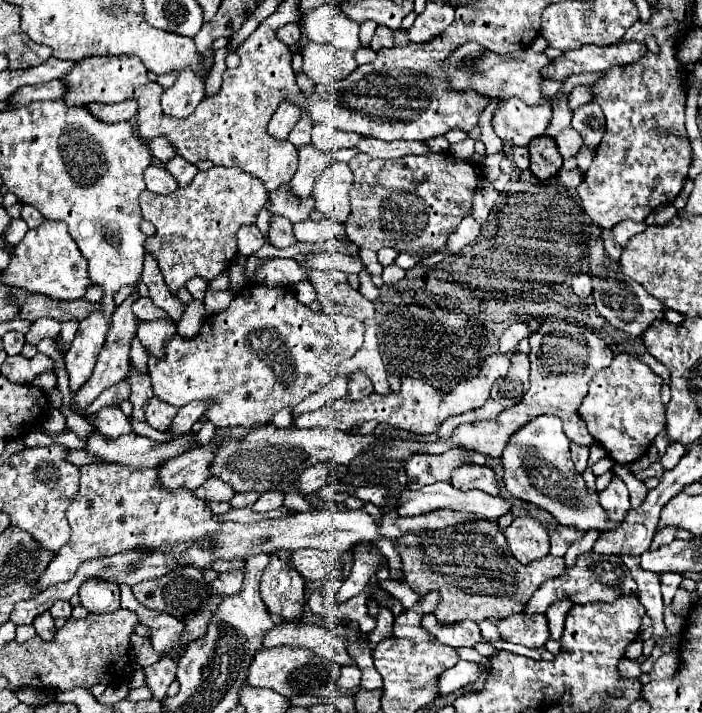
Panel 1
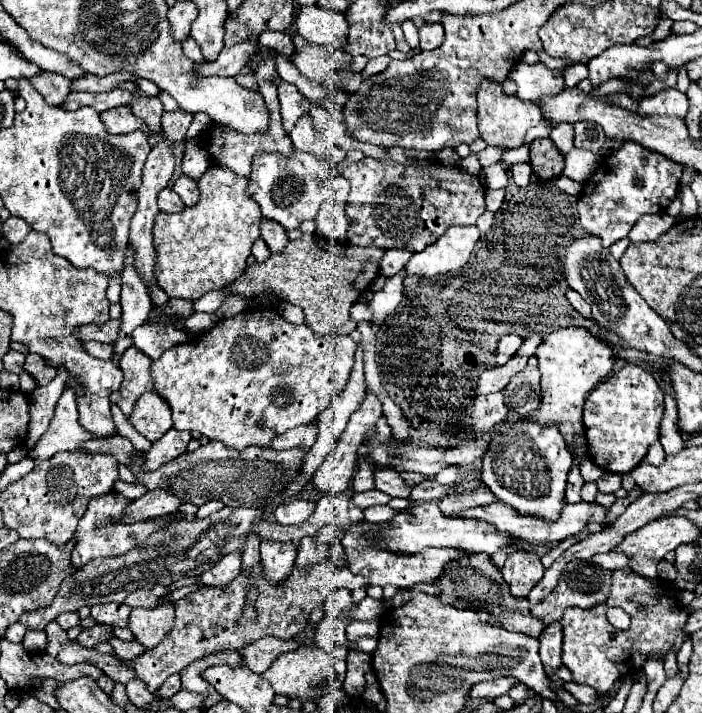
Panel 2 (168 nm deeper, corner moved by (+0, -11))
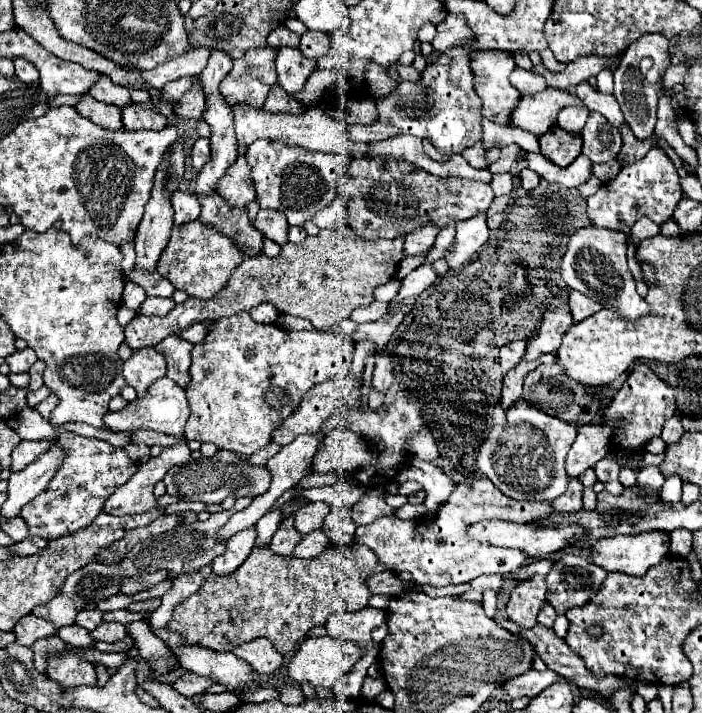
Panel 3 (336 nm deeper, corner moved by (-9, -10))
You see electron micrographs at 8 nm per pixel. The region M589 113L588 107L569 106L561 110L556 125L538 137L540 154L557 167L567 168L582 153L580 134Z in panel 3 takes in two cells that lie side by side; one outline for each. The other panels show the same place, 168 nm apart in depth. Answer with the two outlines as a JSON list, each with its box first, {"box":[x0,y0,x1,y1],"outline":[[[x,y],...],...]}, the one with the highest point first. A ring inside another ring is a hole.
[{"box":[556,107,589,136],"outline":[[[566,107],[558,114],[556,125],[559,125],[566,133],[578,136],[585,127],[589,113],[588,107]]]},{"box":[538,125,582,168],"outline":[[[559,125],[553,126],[538,137],[540,154],[551,160],[557,167],[567,168],[582,153],[580,135],[566,133]]]}]

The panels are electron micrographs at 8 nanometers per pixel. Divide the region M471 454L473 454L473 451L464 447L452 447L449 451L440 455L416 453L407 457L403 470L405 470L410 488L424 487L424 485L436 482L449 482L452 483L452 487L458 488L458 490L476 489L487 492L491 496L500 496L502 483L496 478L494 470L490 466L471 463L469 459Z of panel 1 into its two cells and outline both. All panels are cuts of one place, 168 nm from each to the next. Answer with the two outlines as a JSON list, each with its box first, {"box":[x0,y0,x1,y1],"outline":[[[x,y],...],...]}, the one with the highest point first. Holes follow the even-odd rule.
[{"box":[405,447,473,488],"outline":[[[452,447],[440,455],[416,453],[405,460],[405,470],[410,488],[424,487],[436,482],[452,480],[452,471],[463,465],[471,465],[469,455],[473,451],[464,447]]]},{"box":[452,465,502,496],"outline":[[[463,465],[452,471],[452,487],[458,490],[481,490],[491,496],[500,496],[502,483],[496,478],[494,470],[490,466]]]}]

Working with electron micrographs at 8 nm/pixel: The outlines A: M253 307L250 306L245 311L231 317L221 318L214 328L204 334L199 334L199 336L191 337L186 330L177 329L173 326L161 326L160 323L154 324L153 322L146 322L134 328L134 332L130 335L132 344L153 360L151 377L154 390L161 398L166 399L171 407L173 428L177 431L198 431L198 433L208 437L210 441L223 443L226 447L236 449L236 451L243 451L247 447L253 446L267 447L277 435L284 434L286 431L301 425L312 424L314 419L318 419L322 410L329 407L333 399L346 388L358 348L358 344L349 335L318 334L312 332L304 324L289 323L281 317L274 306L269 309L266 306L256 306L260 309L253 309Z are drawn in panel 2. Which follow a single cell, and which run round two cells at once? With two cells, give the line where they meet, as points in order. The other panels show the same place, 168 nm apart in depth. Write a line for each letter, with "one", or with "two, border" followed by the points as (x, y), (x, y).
A: two, border (192, 337), (185, 342), (168, 348), (157, 359), (153, 360)

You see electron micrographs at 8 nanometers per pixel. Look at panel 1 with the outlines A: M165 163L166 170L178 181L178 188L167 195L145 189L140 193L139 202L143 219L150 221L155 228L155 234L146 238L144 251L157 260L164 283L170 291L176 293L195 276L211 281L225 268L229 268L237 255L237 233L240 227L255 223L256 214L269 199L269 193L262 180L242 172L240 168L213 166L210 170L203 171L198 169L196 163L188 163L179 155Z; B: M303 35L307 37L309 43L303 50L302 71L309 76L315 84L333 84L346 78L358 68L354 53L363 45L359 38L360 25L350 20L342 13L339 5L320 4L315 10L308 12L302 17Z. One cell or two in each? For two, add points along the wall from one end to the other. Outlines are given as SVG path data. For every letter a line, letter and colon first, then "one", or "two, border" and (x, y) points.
A: two, border (199, 170), (187, 184), (179, 185)
B: two, border (309, 41), (327, 43), (341, 50), (353, 53)

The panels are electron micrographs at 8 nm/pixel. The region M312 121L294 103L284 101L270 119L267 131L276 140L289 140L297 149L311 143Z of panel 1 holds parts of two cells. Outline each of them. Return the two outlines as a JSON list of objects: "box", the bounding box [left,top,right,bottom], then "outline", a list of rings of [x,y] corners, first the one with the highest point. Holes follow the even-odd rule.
[{"box":[268,101,301,140],"outline":[[[284,101],[280,104],[280,107],[276,109],[275,114],[268,123],[268,134],[276,138],[276,140],[286,140],[292,128],[300,121],[300,118],[301,113],[299,108],[297,108],[294,103]]]},{"box":[287,113,313,149],"outline":[[[301,113],[300,121],[292,128],[287,140],[297,149],[303,148],[304,145],[311,143],[312,127],[313,124],[312,121],[309,120],[309,117]]]}]

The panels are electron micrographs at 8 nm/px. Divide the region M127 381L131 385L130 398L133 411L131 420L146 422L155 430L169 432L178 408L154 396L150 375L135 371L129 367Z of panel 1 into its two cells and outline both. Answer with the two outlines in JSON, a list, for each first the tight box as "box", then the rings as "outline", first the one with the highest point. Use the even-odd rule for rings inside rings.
[{"box":[127,366,154,422],"outline":[[[130,366],[127,381],[131,385],[130,398],[127,399],[133,407],[131,420],[145,422],[144,406],[154,396],[150,375],[139,374]]]},{"box":[144,396,178,432],"outline":[[[153,396],[144,406],[145,422],[155,430],[169,432],[178,408]]]}]

